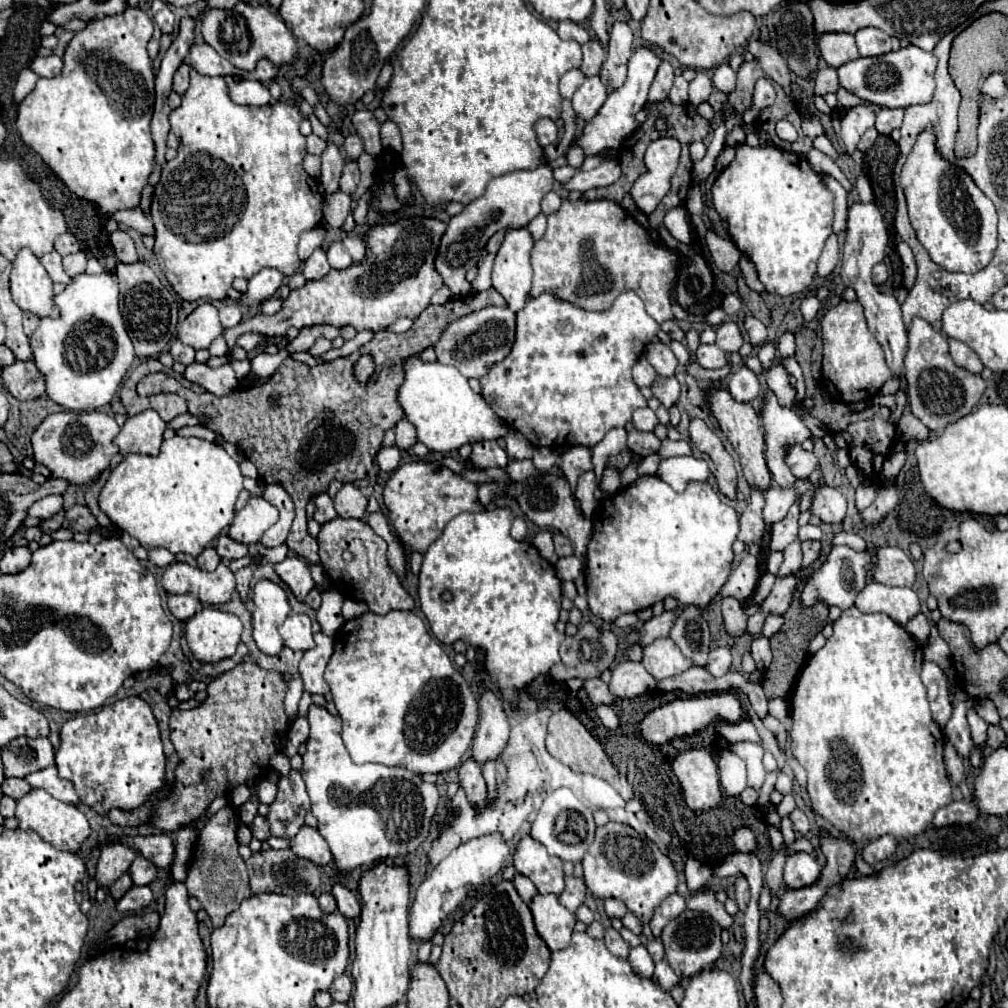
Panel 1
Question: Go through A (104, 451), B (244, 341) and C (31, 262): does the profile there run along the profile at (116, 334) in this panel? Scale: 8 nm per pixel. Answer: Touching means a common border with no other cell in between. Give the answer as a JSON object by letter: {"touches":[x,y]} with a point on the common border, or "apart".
{"A":{"touches":[84,410]},"B":"apart","C":{"touches":[58,309]}}

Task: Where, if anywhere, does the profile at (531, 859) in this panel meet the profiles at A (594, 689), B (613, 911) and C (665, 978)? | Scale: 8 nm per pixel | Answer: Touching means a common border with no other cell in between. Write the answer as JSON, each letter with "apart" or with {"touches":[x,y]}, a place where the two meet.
{"A":"apart","B":"apart","C":"apart"}

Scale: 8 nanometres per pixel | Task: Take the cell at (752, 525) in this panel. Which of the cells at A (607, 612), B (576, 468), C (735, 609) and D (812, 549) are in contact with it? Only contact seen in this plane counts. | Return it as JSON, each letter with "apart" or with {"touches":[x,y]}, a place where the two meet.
{"A":{"touches":[739,523]},"B":"apart","C":"apart","D":"apart"}

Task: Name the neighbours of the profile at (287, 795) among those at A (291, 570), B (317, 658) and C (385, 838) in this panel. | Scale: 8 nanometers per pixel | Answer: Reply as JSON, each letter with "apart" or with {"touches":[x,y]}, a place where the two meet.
{"A":"apart","B":"apart","C":{"touches":[306,789]}}

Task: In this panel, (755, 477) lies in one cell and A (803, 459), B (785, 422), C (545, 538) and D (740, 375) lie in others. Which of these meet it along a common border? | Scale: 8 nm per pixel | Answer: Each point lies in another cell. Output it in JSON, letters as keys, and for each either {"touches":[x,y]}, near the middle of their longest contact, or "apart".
{"A":"apart","B":{"touches":[765,447]},"C":"apart","D":{"touches":[734,398]}}

